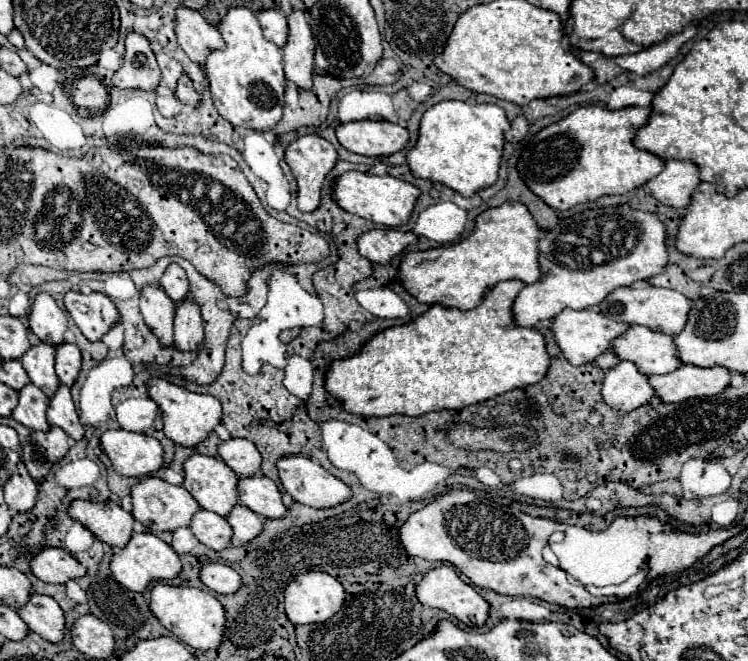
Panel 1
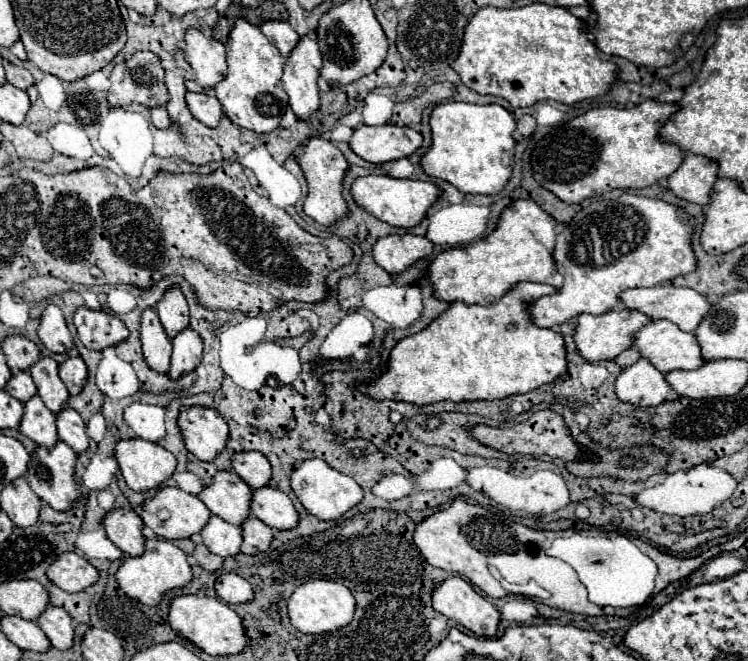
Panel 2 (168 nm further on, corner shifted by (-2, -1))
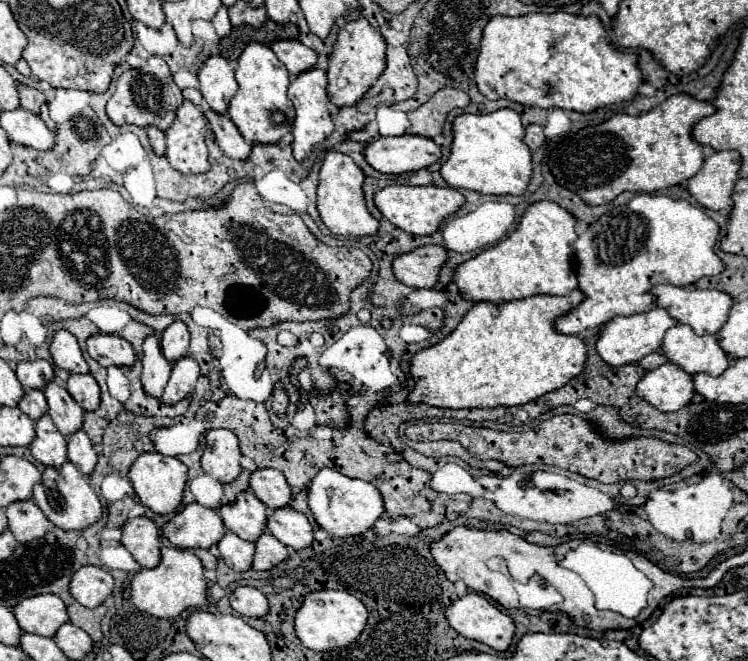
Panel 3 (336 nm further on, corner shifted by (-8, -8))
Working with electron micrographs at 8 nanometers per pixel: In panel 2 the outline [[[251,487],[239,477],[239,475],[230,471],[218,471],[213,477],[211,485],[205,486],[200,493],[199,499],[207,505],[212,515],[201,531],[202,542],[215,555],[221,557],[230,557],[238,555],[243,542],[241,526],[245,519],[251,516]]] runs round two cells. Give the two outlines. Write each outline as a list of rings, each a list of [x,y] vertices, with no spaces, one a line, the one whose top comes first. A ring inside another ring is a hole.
[[[230,470],[218,471],[211,485],[205,486],[198,496],[212,515],[240,526],[251,516],[252,493],[251,487]]]
[[[211,515],[201,531],[202,542],[215,555],[238,555],[243,542],[241,526],[231,525],[217,515]]]

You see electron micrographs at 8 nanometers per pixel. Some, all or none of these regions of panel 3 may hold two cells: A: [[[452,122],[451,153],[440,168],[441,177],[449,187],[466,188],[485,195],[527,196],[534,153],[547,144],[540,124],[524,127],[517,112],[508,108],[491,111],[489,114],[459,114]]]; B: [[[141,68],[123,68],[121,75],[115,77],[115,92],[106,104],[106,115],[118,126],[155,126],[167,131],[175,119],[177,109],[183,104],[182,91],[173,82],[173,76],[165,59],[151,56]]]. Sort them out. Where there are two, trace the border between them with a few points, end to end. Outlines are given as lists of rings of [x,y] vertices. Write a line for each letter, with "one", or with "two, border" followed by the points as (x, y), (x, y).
A: two, border (525, 127), (522, 141), (534, 152)
B: one

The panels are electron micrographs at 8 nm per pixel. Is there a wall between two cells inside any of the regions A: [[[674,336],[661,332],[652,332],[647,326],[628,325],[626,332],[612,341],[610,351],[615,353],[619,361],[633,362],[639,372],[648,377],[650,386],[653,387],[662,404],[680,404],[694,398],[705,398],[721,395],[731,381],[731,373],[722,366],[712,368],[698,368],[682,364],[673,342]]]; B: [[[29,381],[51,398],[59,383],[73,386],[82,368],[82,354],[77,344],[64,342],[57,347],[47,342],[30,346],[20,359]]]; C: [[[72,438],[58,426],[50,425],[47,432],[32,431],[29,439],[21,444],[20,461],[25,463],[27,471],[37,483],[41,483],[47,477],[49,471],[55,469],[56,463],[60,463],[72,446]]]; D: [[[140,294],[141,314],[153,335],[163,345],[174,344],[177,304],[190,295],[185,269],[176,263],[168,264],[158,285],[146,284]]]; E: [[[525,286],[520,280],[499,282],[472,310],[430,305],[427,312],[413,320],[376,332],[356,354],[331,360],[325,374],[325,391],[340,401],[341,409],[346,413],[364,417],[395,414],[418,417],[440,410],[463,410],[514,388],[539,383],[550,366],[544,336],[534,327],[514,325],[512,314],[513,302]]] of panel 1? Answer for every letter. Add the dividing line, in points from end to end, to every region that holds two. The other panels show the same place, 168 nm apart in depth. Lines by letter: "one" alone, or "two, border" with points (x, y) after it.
A: two, border (682, 364), (667, 373), (651, 374), (648, 377)
B: two, border (56, 347), (54, 370), (60, 382)
C: one
D: two, border (157, 285), (167, 294), (176, 304)
E: one

